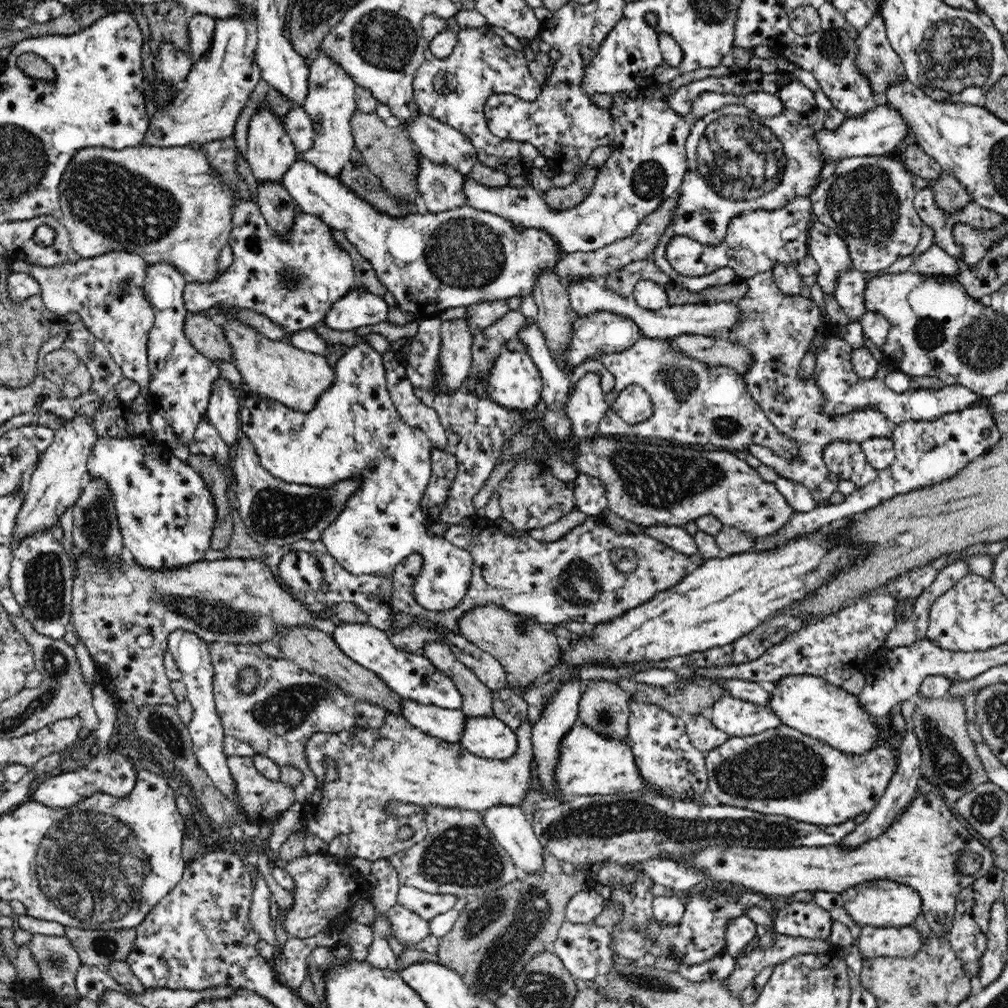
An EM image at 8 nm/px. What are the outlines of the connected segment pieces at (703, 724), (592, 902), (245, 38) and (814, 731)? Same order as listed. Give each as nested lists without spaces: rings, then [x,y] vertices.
[[[702,715],[692,716],[690,720],[686,720],[685,727],[692,744],[703,753],[719,747],[729,737],[722,730],[718,730],[711,720]]]
[[[591,889],[574,893],[565,908],[565,920],[574,924],[592,923],[602,912],[604,898]]]
[[[256,17],[216,19],[212,46],[206,56],[195,59],[187,80],[170,104],[159,109],[149,122],[142,144],[158,147],[192,146],[229,137],[238,116],[261,80],[256,63]]]
[[[810,674],[784,678],[776,683],[776,688],[771,693],[770,707],[777,713],[782,725],[824,741],[845,753],[864,754],[878,740],[878,727],[859,704],[858,696],[830,684],[824,678]]]

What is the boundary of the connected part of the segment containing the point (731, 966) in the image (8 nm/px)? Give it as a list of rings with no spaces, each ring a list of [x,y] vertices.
[[[724,951],[697,965],[679,963],[678,972],[692,982],[723,981],[736,968],[735,959]]]

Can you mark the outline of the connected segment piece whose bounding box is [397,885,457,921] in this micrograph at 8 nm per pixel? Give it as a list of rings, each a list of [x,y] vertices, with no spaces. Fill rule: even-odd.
[[[401,885],[397,903],[429,921],[438,914],[448,912],[455,905],[456,897],[453,894],[430,894],[412,886]]]

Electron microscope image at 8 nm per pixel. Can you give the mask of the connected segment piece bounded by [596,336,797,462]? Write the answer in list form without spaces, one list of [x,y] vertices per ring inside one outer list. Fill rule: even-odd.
[[[644,336],[628,350],[600,354],[596,360],[604,364],[615,378],[614,388],[605,394],[610,408],[599,422],[600,435],[635,440],[664,438],[679,442],[680,445],[714,444],[720,449],[732,449],[733,452],[744,451],[750,445],[760,445],[787,457],[788,462],[797,451],[794,439],[780,433],[761,406],[754,402],[743,375],[727,366],[709,366],[689,358],[672,346],[668,338],[662,340]],[[631,384],[642,386],[653,404],[653,416],[633,425],[622,420],[611,408],[616,396]]]

